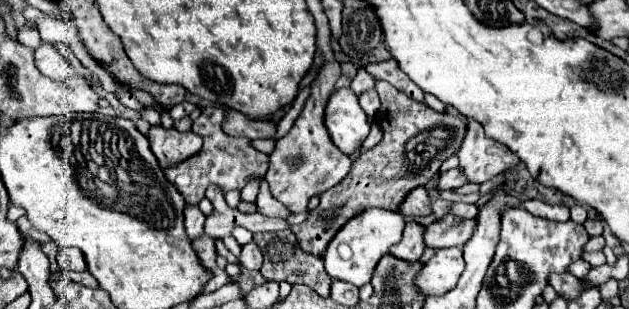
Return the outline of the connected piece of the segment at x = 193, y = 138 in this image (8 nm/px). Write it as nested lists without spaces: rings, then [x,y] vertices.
[[[151,126],[147,138],[163,170],[169,166],[177,166],[179,162],[195,156],[201,150],[201,142],[203,142],[193,132],[177,132],[175,128],[165,130],[163,126]]]

